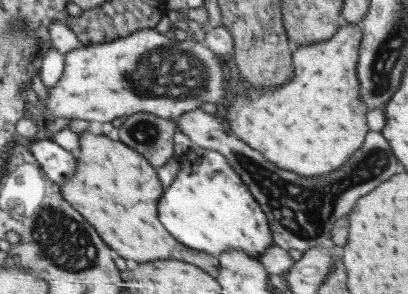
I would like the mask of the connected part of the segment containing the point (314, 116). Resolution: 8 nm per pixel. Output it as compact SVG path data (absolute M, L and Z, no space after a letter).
M343 22L328 41L291 49L295 77L281 85L281 89L259 93L257 99L231 95L231 100L223 107L224 113L221 114L227 119L231 133L279 169L297 173L299 177L319 177L339 169L348 161L349 156L361 148L365 133L369 131L365 124L367 106L357 99L357 89L360 86L356 70L360 40L359 25Z

